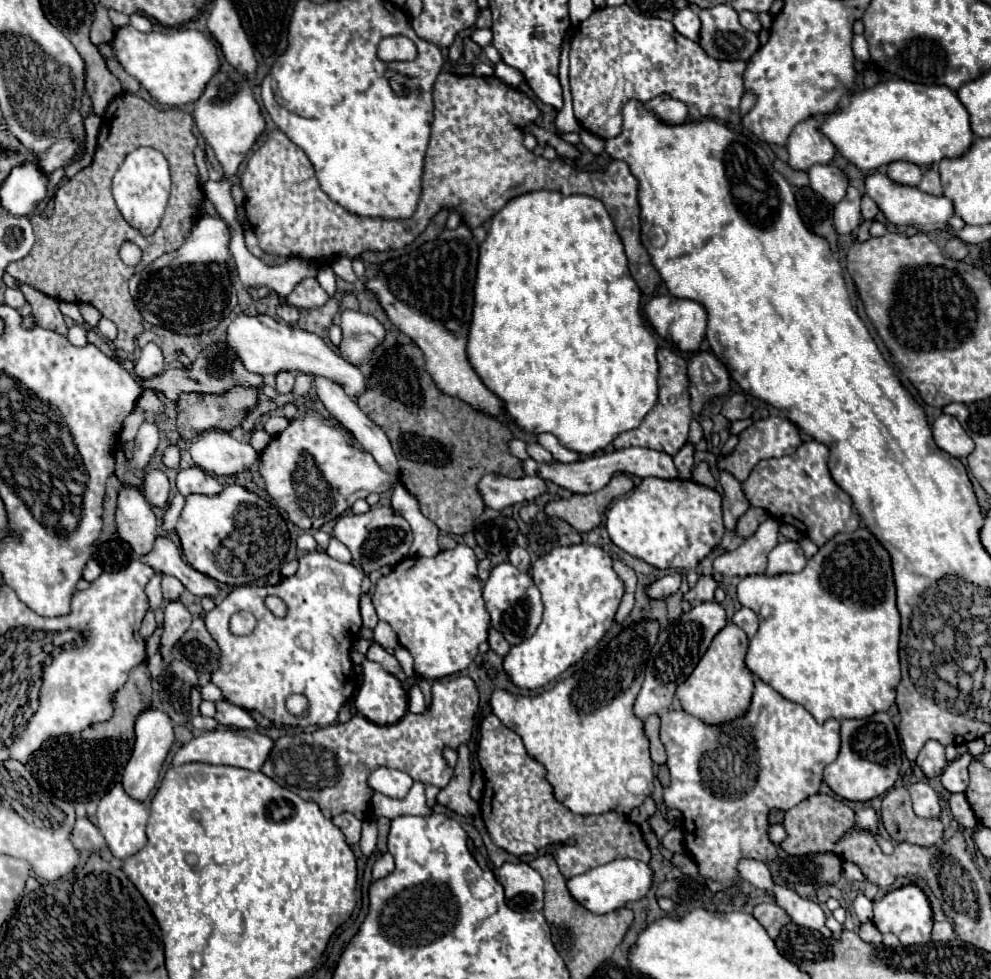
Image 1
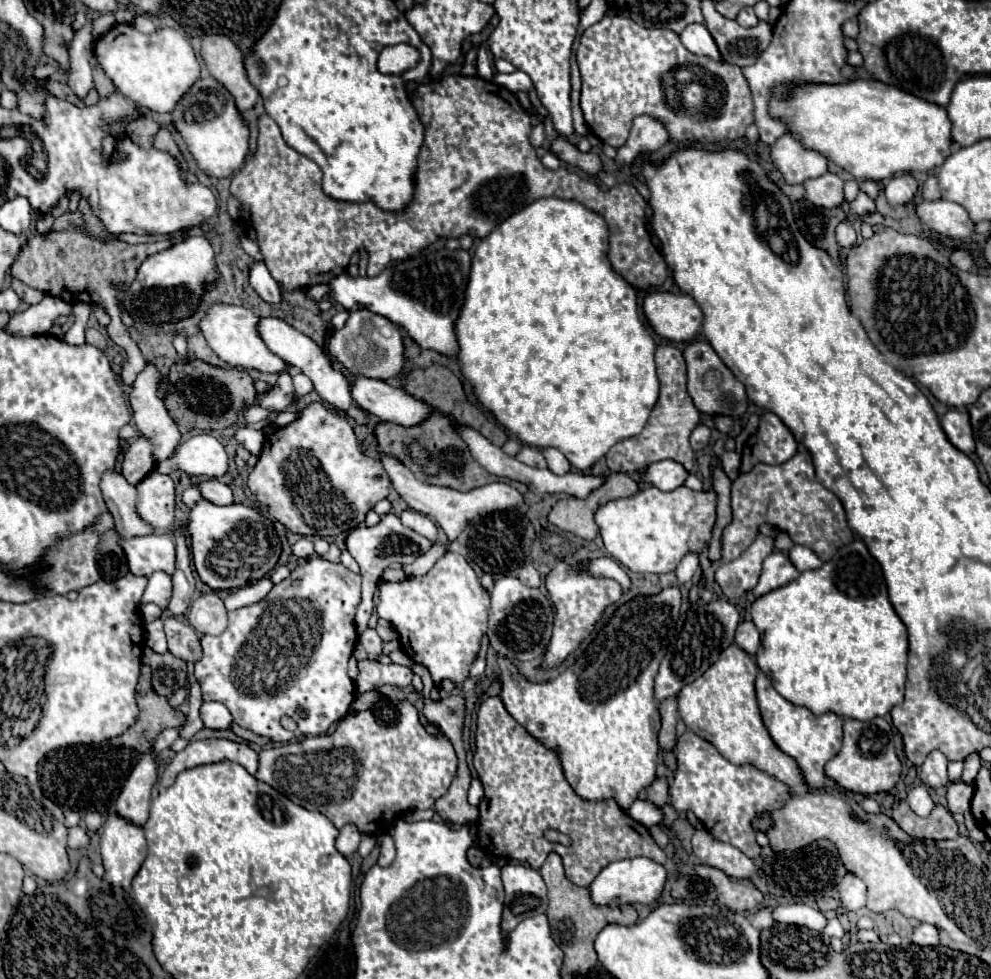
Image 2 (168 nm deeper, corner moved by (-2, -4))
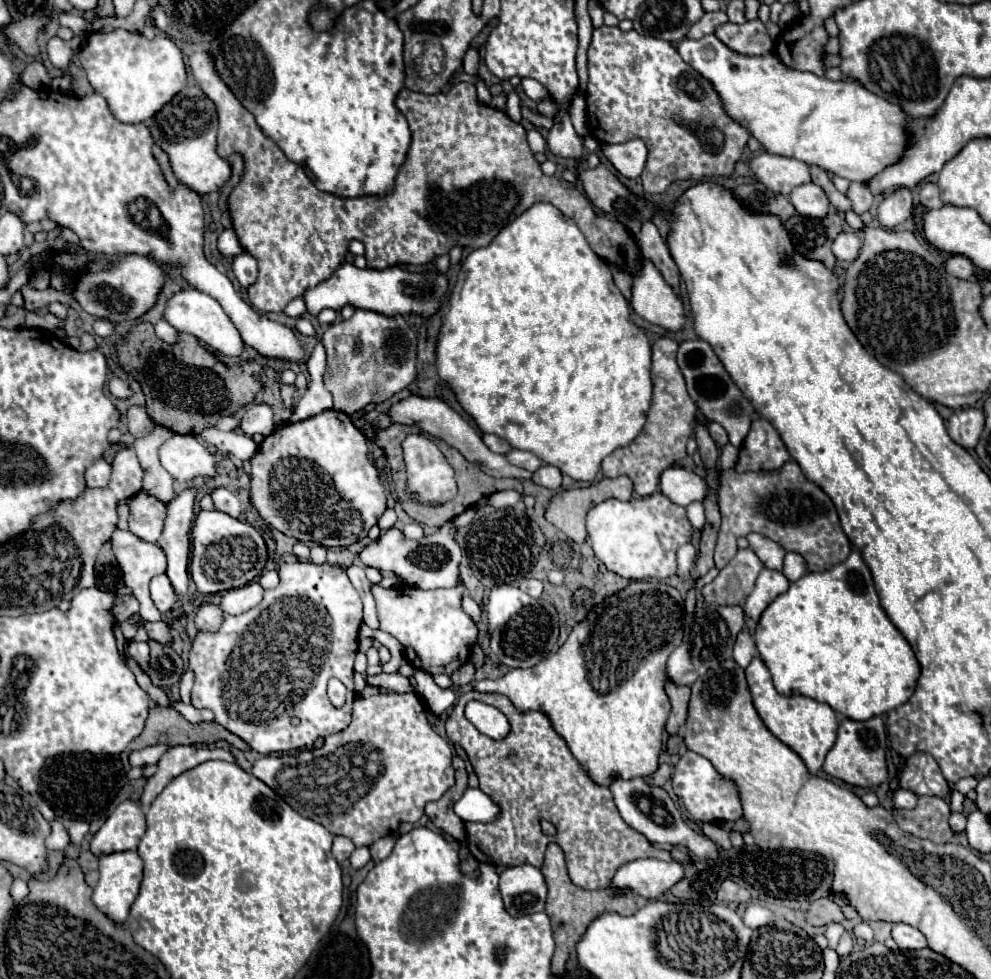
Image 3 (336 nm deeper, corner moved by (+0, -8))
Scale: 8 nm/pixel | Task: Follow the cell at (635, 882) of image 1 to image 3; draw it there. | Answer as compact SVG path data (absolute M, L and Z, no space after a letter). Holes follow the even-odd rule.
M647 858L647 860L633 860L623 864L617 870L611 884L615 888L629 888L633 890L633 894L655 900L665 890L681 882L683 874L685 874L685 864L679 860L661 862L661 860Z

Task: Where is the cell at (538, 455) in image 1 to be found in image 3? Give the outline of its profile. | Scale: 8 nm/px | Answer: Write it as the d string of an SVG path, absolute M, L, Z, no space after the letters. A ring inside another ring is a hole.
M509 450L505 454L505 458L513 464L513 466L519 466L523 470L529 470L529 472L535 472L537 468L541 468L541 460L531 454L531 452L525 452L525 450Z

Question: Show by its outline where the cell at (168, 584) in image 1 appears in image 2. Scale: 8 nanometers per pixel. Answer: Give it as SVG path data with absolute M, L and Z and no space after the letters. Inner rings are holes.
M153 572L149 576L149 584L145 588L141 604L153 602L153 604L157 604L159 608L165 610L167 604L169 604L169 600L171 600L171 588L173 588L173 582L171 582L169 574L165 574L165 572Z

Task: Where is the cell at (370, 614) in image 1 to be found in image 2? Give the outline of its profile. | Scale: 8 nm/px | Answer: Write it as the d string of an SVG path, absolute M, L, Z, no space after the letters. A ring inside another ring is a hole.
M367 628L365 632L361 632L359 642L363 644L363 648L367 650L367 654L369 654L371 660L377 660L379 658L381 648L383 648L383 642L381 642L381 638L379 638L379 634L377 634L375 628Z

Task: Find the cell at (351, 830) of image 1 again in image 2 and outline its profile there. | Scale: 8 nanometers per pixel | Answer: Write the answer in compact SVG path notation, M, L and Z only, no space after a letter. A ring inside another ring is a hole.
M345 824L341 830L339 830L339 836L337 836L337 842L335 842L335 848L343 854L343 856L349 856L357 850L361 842L361 832L357 830L355 824Z

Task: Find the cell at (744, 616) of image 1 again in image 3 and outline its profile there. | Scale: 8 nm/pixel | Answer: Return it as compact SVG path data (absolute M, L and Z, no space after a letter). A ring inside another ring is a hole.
M741 632L737 636L737 640L735 640L735 646L733 646L733 660L741 668L747 668L755 654L757 654L757 648L755 648L755 642L753 642L751 634L749 632Z

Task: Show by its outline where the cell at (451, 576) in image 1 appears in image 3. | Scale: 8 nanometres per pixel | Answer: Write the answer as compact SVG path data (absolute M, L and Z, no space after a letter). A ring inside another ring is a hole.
M463 584L455 588L419 590L411 586L381 588L373 586L373 598L377 604L379 630L395 636L405 652L407 662L413 668L421 668L429 674L453 674L469 658L469 650L477 640L475 622L461 610Z

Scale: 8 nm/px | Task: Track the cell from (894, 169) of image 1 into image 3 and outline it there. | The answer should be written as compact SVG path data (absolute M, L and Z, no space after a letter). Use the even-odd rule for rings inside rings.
M899 188L893 194L885 196L885 200L879 204L879 212L877 212L877 220L883 228L893 230L895 226L903 224L909 216L911 216L911 208L913 208L913 196L911 190L907 188Z

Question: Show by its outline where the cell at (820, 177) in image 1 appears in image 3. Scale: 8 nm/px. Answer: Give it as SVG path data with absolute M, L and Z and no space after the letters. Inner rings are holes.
M813 182L795 188L789 194L789 200L791 200L795 212L801 216L807 216L807 218L825 218L829 212L829 200L827 200L825 192Z

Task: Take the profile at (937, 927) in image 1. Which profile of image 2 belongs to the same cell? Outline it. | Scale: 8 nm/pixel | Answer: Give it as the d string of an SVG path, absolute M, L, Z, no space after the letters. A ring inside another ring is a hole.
M921 924L913 930L911 940L919 946L937 946L939 944L939 932L935 926L931 924Z

